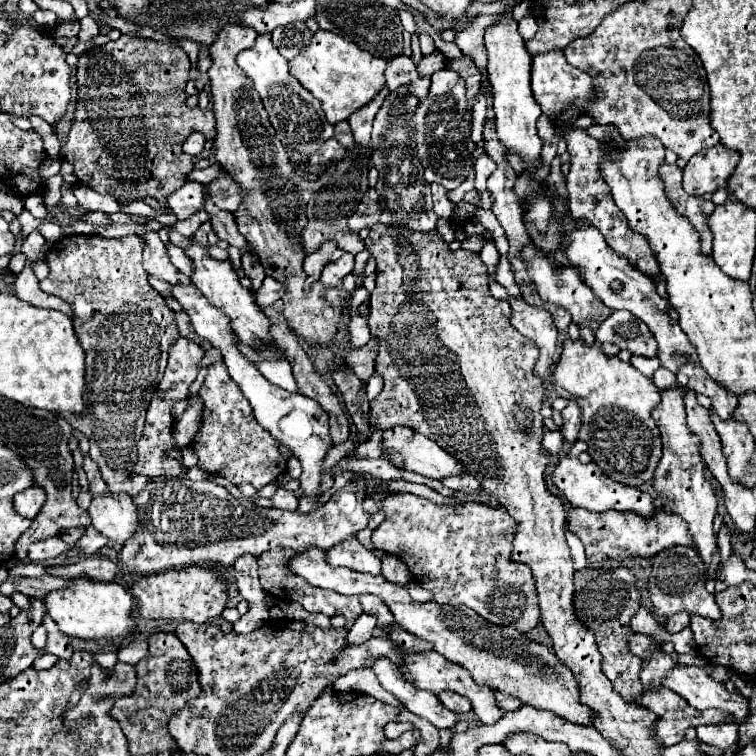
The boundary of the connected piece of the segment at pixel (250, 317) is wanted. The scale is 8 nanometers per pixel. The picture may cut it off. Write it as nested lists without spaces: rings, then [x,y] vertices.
[[[192,244],[192,248],[186,250],[188,258],[194,264],[194,274],[192,274],[192,282],[194,286],[208,298],[208,302],[218,308],[222,314],[226,314],[232,322],[232,328],[236,332],[236,336],[246,344],[246,346],[254,346],[254,348],[268,348],[270,352],[274,352],[278,358],[286,358],[286,352],[278,348],[278,344],[274,342],[272,334],[270,334],[270,320],[268,316],[260,310],[260,306],[256,304],[256,296],[252,290],[242,288],[242,284],[238,282],[238,274],[234,272],[230,260],[220,262],[208,256],[208,252],[204,248],[200,248],[198,244]]]

